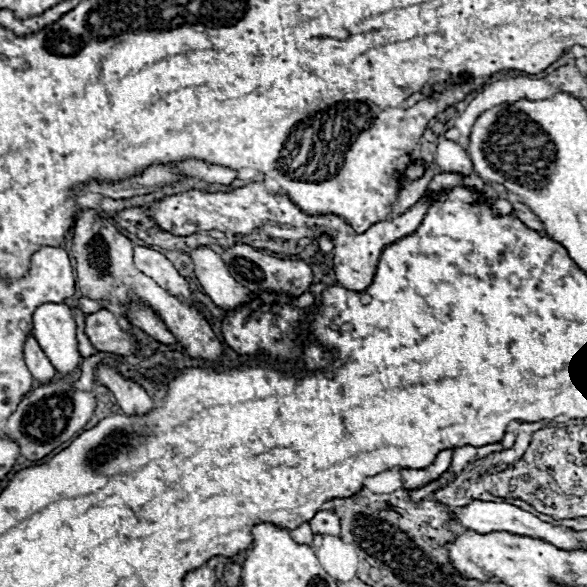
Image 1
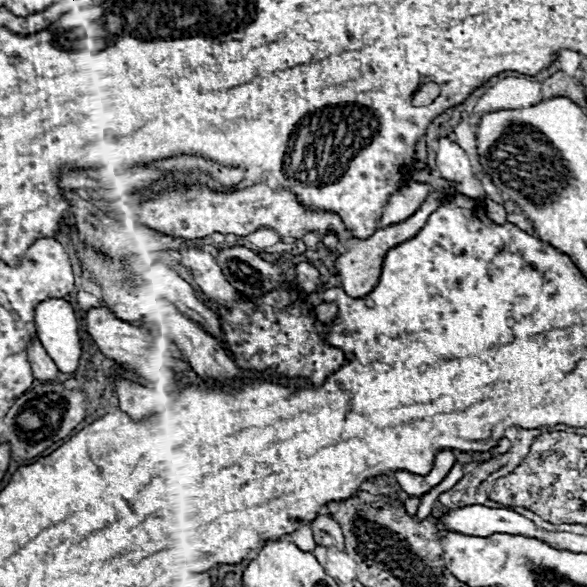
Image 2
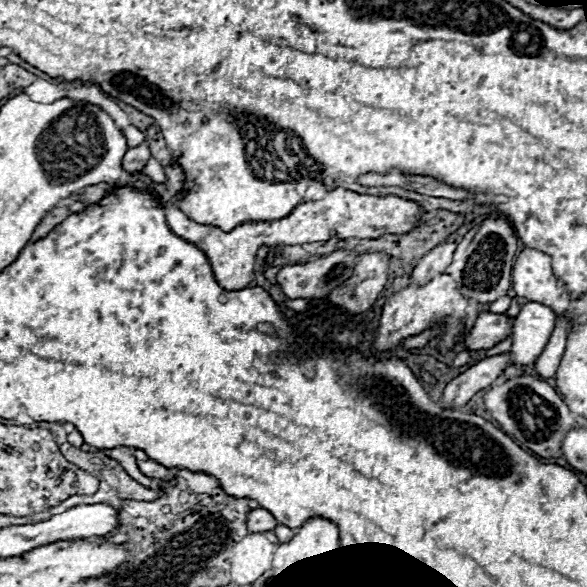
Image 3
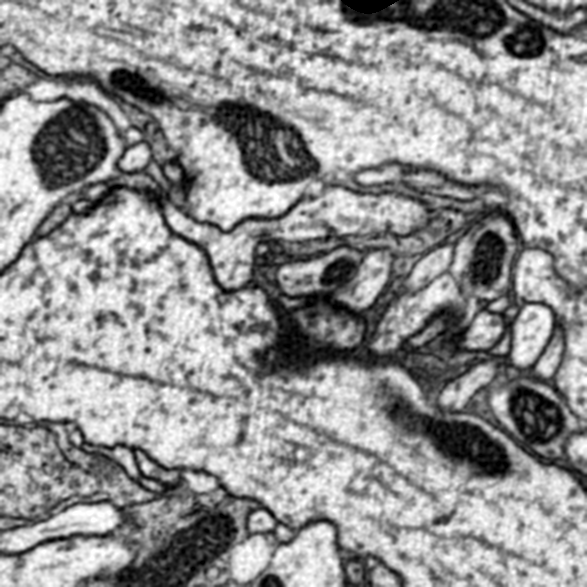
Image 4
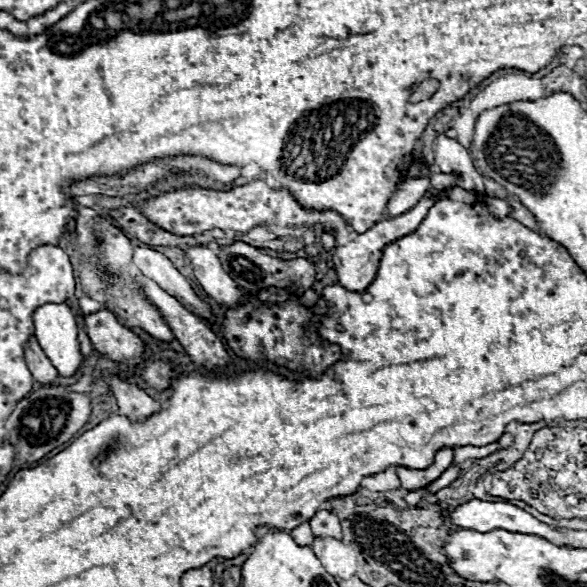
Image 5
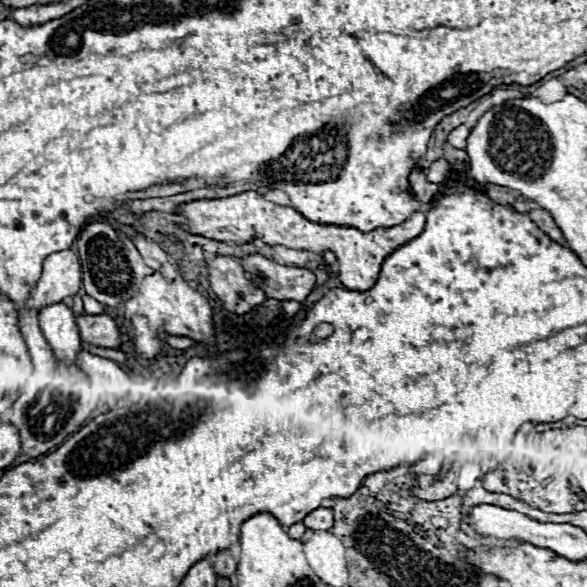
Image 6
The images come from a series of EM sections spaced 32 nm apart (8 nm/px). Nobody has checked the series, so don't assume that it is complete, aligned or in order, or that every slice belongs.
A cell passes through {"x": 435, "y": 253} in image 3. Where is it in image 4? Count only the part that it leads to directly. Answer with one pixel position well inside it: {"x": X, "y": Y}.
{"x": 436, "y": 263}

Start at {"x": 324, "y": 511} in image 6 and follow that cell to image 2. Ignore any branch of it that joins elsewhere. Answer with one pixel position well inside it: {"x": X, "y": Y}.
{"x": 326, "y": 532}

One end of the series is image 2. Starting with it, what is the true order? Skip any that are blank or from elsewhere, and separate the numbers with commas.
2, 5, 1, 4, 3, 6

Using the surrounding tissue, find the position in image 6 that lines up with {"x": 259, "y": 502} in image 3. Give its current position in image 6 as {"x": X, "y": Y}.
{"x": 320, "y": 501}

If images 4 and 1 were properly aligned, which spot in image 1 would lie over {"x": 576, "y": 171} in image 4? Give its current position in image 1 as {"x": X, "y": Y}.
{"x": 10, "y": 171}

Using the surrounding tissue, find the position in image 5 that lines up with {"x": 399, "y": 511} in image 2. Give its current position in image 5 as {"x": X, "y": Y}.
{"x": 398, "y": 506}

